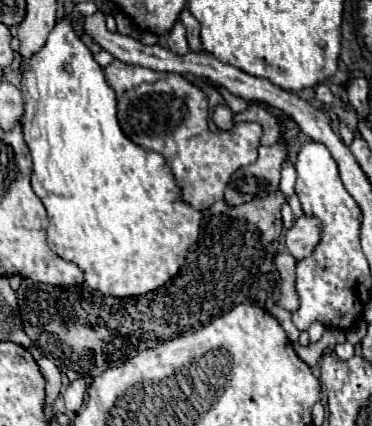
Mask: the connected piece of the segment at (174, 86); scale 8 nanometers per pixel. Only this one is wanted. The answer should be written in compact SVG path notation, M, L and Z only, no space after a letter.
M117 59L103 71L105 71L105 79L107 79L109 87L113 87L113 91L117 93L117 117L119 117L121 131L135 145L139 145L147 151L161 153L165 157L167 167L171 169L171 173L177 181L181 201L189 203L193 209L205 211L215 201L223 199L225 183L229 181L233 171L237 171L239 167L249 165L257 159L261 125L259 123L239 123L231 131L213 133L209 129L209 105L207 105L205 93L199 87L195 87L193 83L189 83L183 75L161 73L161 71L153 71L153 69L147 69L141 65L121 63Z

